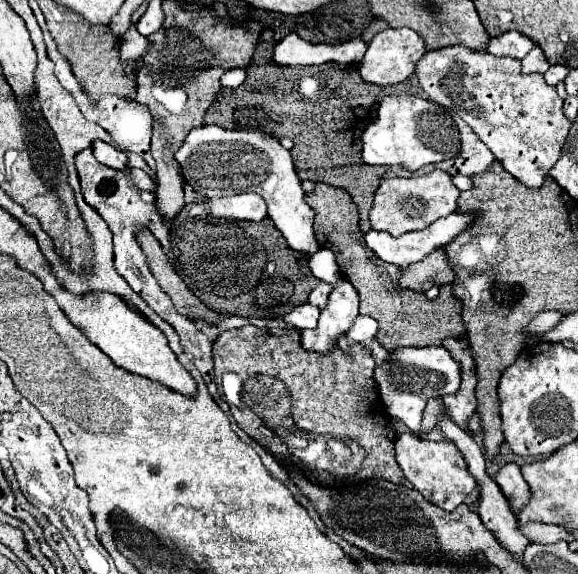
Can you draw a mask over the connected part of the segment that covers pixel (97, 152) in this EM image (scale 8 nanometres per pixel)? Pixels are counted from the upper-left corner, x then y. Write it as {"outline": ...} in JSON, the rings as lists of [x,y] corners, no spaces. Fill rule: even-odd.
{"outline":[[[96,139],[92,143],[92,151],[94,151],[94,157],[108,167],[114,167],[114,169],[124,169],[126,167],[126,153],[112,147],[112,145],[106,145],[104,141]]]}

